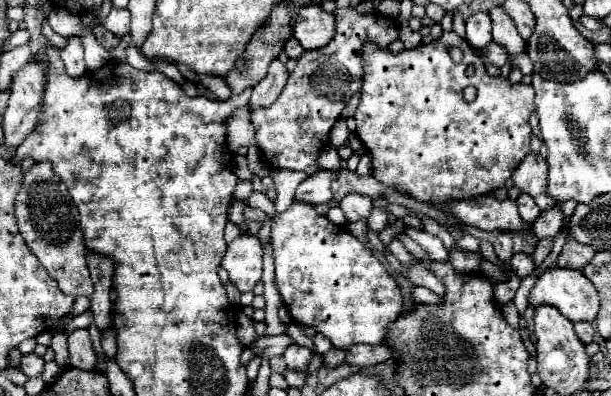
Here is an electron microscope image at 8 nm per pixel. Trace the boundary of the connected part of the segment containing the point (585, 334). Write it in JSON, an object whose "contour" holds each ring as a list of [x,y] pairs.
{"contour":[[[576,322],[574,324],[574,330],[578,334],[578,338],[584,342],[584,344],[590,344],[594,340],[594,328],[590,322]]]}

